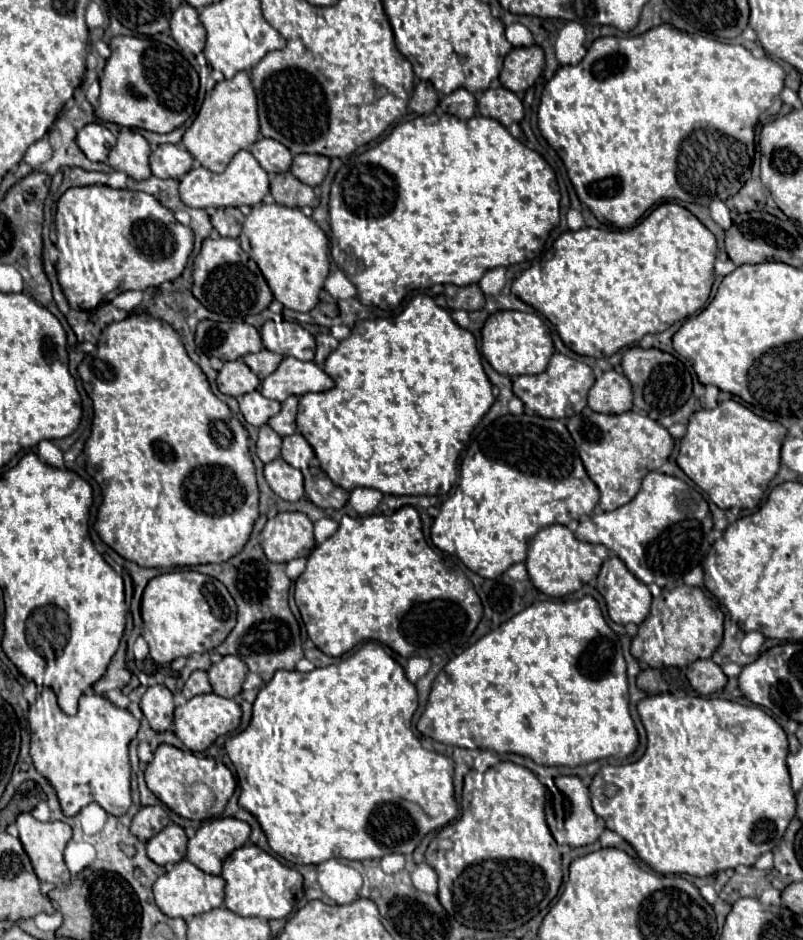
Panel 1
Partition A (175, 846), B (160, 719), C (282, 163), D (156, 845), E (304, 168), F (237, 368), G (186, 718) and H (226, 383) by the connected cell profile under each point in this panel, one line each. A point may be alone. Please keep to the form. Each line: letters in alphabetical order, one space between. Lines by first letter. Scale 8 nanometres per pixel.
A D
B
C
E
F H
G

